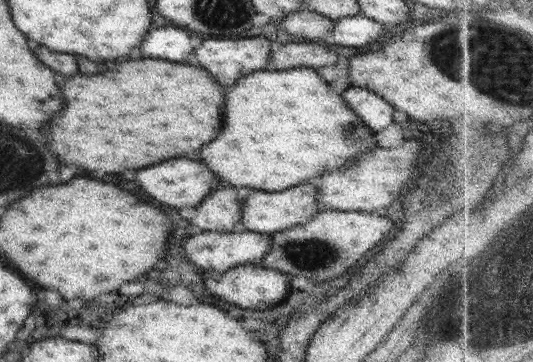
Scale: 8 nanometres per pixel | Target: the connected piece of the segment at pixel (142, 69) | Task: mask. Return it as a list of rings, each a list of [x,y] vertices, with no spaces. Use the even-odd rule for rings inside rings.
[[[157,59],[121,61],[115,71],[93,77],[73,75],[59,87],[65,103],[59,115],[45,125],[43,137],[61,163],[87,171],[103,169],[105,173],[121,173],[123,169],[143,169],[169,157],[191,157],[197,161],[199,149],[221,131],[223,87],[209,79],[209,73],[201,67]]]

